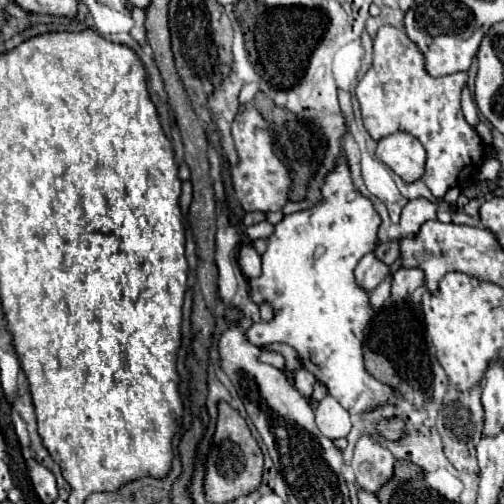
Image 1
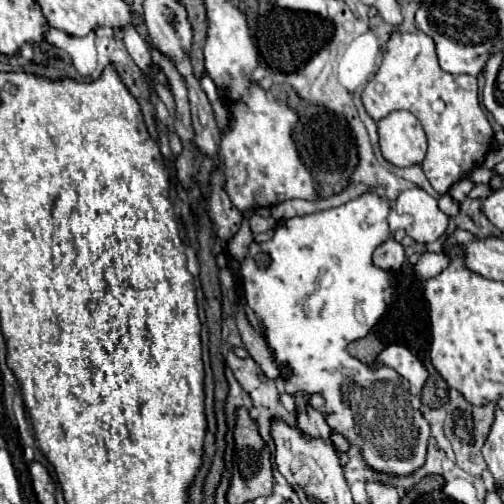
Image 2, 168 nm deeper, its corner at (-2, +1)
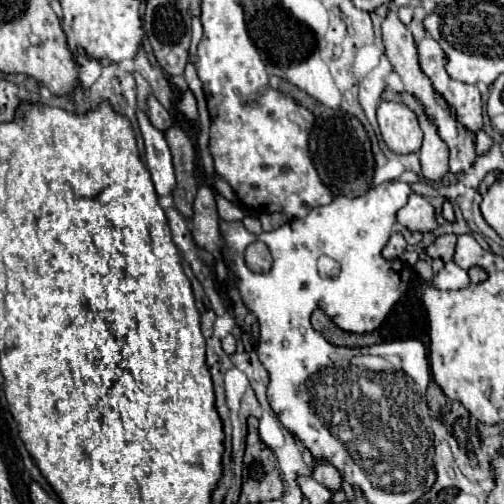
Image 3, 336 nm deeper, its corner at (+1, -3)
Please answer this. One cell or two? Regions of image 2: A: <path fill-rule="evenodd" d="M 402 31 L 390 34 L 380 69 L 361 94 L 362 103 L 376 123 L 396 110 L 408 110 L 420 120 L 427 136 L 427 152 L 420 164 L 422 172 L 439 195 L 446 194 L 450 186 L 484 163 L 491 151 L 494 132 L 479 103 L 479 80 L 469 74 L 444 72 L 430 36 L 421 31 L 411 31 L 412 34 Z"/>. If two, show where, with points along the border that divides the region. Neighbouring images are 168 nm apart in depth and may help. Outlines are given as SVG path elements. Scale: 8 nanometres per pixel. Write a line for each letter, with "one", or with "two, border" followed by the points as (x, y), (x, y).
A: one

